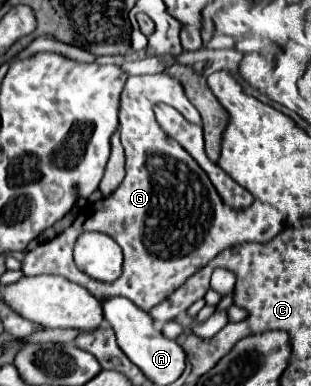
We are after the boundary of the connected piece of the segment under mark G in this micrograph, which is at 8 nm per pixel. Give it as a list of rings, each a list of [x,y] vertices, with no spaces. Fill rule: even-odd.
[[[167,73],[129,77],[119,107],[119,133],[127,157],[127,175],[123,183],[113,195],[87,203],[65,233],[29,251],[21,267],[25,275],[61,275],[85,287],[99,301],[125,297],[143,311],[151,311],[223,249],[237,243],[265,243],[281,233],[283,215],[271,205],[255,201],[245,209],[233,209],[223,203],[197,161],[157,125],[153,105],[158,102],[171,105],[187,120],[201,124],[199,112],[185,95],[181,81],[175,77]],[[85,231],[105,233],[123,249],[123,273],[117,281],[95,283],[75,267],[73,247],[77,237]]]

